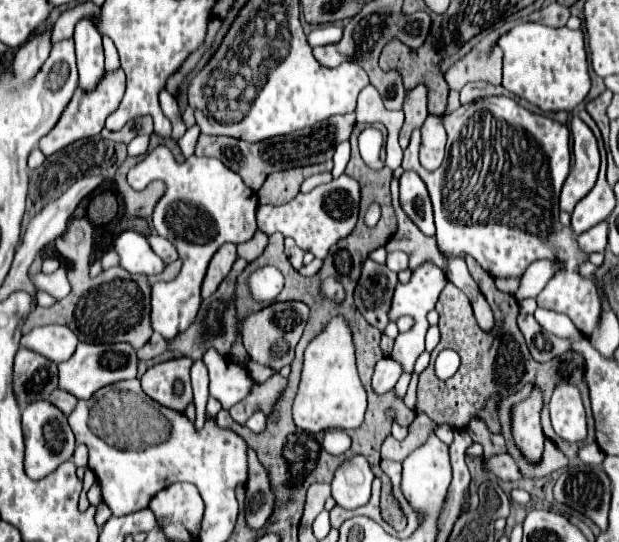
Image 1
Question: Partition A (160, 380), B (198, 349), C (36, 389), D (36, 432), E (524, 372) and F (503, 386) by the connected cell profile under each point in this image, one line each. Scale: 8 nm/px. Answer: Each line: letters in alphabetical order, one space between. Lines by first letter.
A
B
C
D
E F

